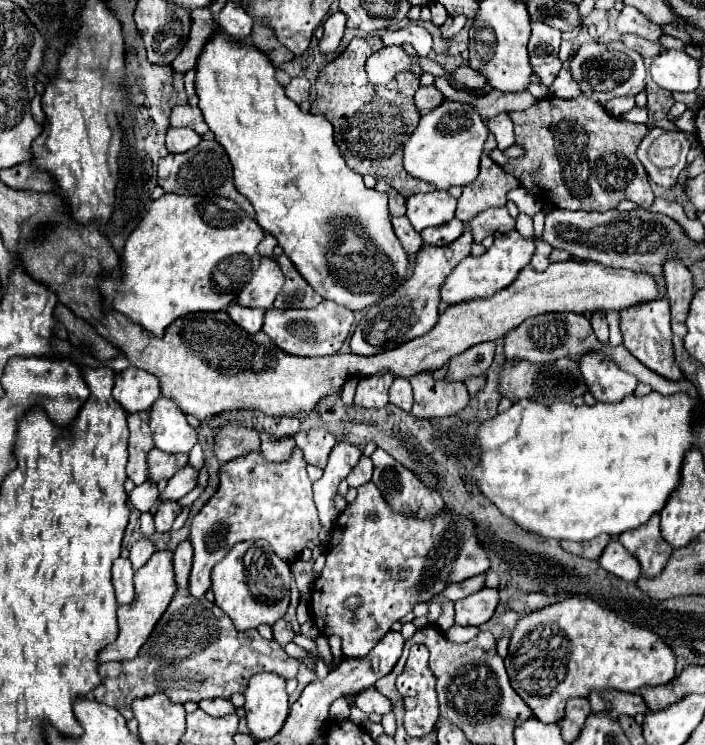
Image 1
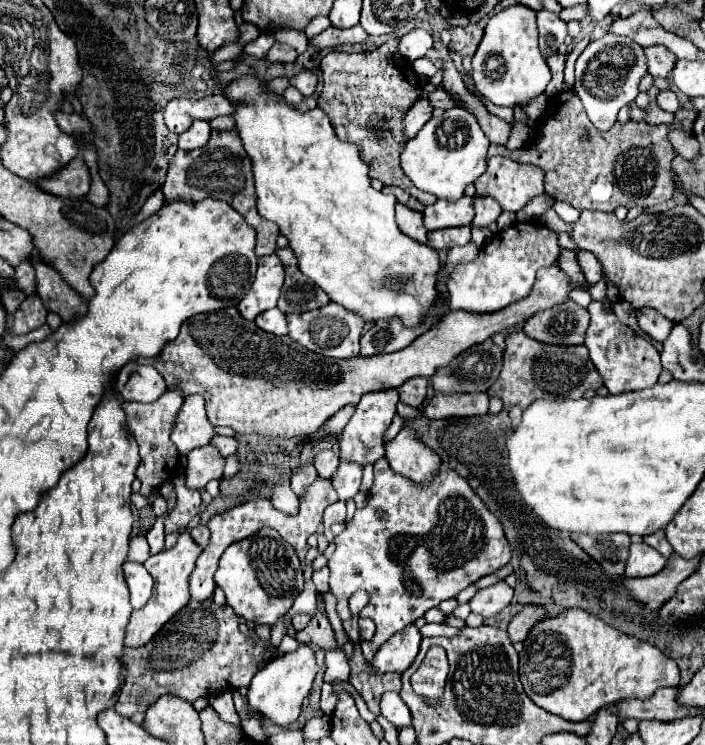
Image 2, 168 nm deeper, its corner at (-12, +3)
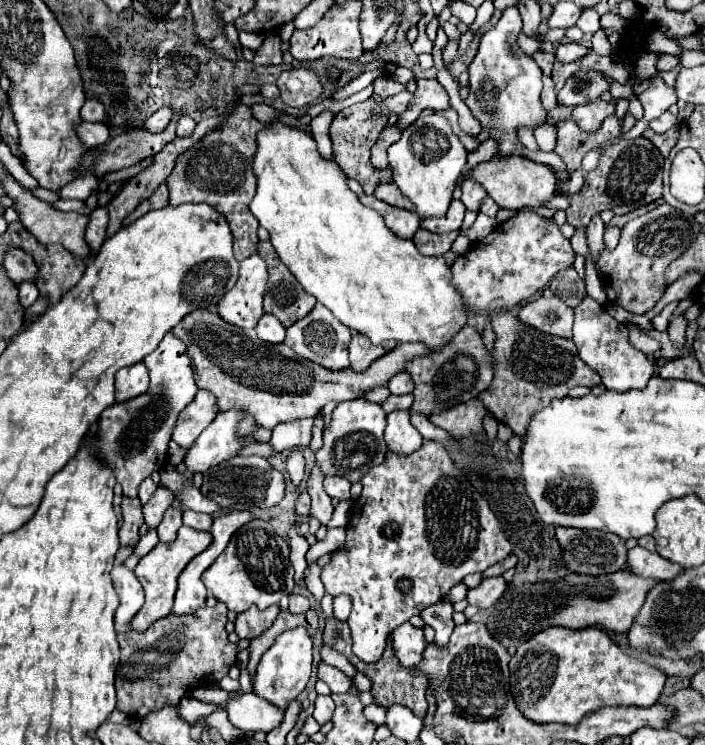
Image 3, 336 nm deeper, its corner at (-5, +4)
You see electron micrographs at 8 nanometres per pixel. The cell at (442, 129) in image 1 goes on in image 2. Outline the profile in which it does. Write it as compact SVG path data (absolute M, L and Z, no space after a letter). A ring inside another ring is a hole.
M456 107L442 115L442 119L432 117L414 139L410 139L400 155L402 169L410 181L428 193L434 193L440 199L456 201L464 195L466 185L474 183L484 171L488 161L490 141L480 129L476 117L464 109Z

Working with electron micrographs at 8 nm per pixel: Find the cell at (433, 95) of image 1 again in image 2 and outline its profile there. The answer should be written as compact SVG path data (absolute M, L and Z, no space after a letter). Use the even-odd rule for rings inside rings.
M420 97L404 117L404 133L406 133L406 137L412 139L424 127L424 123L432 117L432 111L434 111L434 107L428 101L428 97Z

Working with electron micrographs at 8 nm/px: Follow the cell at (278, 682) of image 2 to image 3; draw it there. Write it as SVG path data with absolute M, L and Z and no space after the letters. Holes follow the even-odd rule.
M303 626L281 632L275 638L273 646L263 654L263 658L257 666L257 674L253 678L253 692L257 692L261 698L265 698L271 704L277 704L279 708L285 710L289 700L297 698L299 692L303 692L303 688L311 676L311 662L313 662L311 648L313 648L311 636Z

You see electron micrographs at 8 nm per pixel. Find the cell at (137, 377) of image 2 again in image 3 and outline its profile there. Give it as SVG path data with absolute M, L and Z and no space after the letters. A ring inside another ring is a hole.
M143 362L119 370L115 376L117 402L125 402L139 396L141 392L147 390L147 386L149 386L149 372Z

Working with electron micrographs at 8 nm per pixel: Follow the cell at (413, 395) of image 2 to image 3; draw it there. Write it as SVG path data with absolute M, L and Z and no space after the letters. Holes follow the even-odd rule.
M399 372L389 380L387 388L391 390L391 394L409 394L413 392L413 380L407 372Z

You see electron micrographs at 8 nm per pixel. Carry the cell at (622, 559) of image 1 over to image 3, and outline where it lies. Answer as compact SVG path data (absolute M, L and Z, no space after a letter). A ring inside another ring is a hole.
M635 546L629 550L627 562L635 574L639 574L643 578L653 578L653 580L673 580L675 576L679 576L683 572L681 566L661 560L661 556L657 556L657 552L649 552L641 546Z

